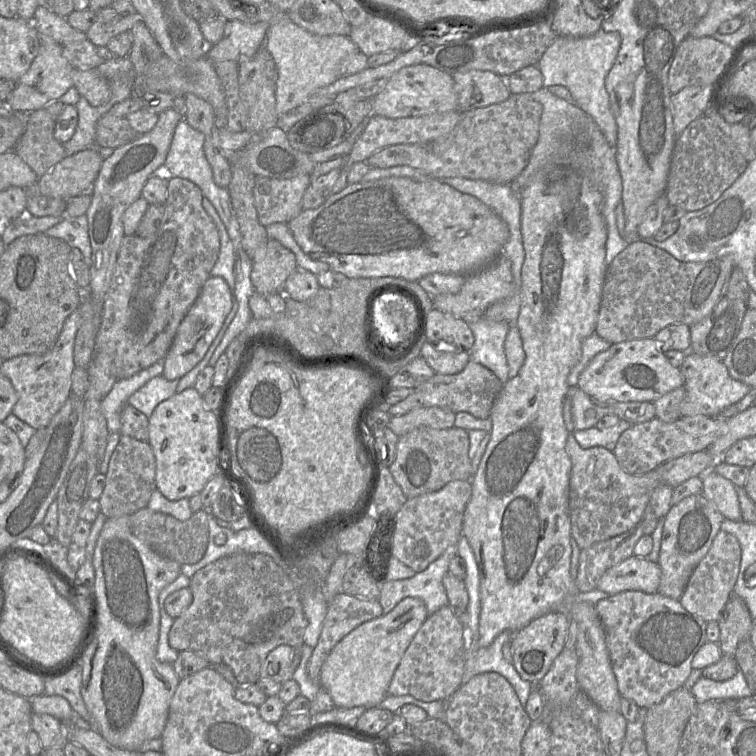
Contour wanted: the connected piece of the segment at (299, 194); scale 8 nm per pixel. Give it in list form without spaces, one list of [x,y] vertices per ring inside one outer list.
[[[309,174],[288,179],[256,176],[253,196],[259,222],[266,227],[297,217],[303,210],[303,195],[311,182]]]

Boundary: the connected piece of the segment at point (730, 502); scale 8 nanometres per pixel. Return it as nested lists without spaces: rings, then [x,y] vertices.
[[[713,470],[707,471],[702,480],[702,494],[718,508],[723,517],[734,521],[742,520],[737,487]]]

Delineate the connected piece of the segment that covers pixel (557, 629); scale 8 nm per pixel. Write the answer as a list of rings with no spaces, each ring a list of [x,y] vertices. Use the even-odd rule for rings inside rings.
[[[550,611],[535,618],[513,634],[510,641],[513,655],[512,664],[523,680],[538,684],[545,676],[555,658],[565,647],[569,624],[570,617],[565,612]]]

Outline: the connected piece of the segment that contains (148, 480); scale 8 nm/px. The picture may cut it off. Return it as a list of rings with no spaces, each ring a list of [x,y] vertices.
[[[121,435],[110,458],[105,474],[104,490],[98,500],[101,512],[109,519],[129,516],[147,507],[150,497],[156,489],[155,474],[155,456],[150,444]]]

